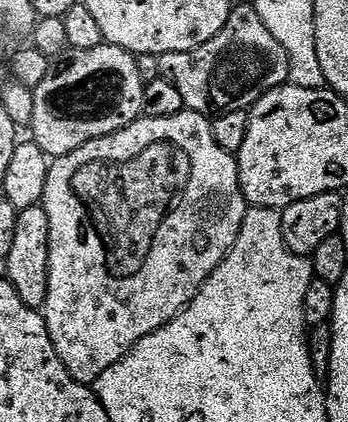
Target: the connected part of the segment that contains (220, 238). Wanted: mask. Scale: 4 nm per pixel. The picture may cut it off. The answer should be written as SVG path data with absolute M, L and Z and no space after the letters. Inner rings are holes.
M184 111L178 113L177 115L169 115L169 119L153 119L152 117L142 116L139 118L139 120L134 121L133 124L127 125L123 129L118 129L115 134L109 134L105 135L103 138L93 139L92 142L85 143L83 147L78 147L77 151L73 151L72 154L65 155L64 157L56 156L54 160L50 162L51 170L49 171L49 175L47 176L47 182L45 183L45 195L43 196L41 205L42 208L47 210L47 214L49 215L49 243L51 244L51 258L49 259L49 291L47 292L47 298L45 299L45 303L43 304L41 312L43 314L43 318L47 320L47 330L49 331L49 335L53 339L53 347L57 351L57 355L61 359L61 363L65 363L65 367L69 371L71 378L75 381L80 381L82 385L90 386L94 381L96 381L97 378L99 378L99 376L102 375L102 373L109 371L109 367L113 367L113 363L117 363L122 357L124 357L125 354L127 354L127 352L129 352L130 349L132 349L137 344L137 342L139 342L141 339L145 339L145 335L149 335L153 331L157 331L163 325L169 324L169 322L172 321L181 310L186 309L187 304L189 304L189 302L192 301L192 299L194 299L197 294L199 294L199 288L201 288L201 286L206 283L206 281L209 279L209 275L213 275L213 271L217 271L217 267L223 260L226 259L227 252L231 250L233 243L237 243L237 235L241 231L241 223L245 219L245 215L247 214L249 208L247 200L244 199L243 192L241 191L241 183L239 182L239 163L236 154L226 153L224 149L217 147L217 139L215 138L213 131L211 130L212 122L210 120L207 120L208 118L204 116L204 114L192 113L190 111ZM161 137L163 137L163 139L173 139L173 141L177 141L179 145L183 145L183 147L185 147L185 151L189 151L189 155L193 155L193 157L195 157L195 169L197 169L197 171L195 171L195 173L197 173L197 175L195 175L195 181L199 181L199 183L197 183L199 187L195 189L195 187L193 187L193 179L191 179L191 185L189 185L189 191L187 191L187 195L185 195L183 203L181 203L181 205L177 207L177 211L175 211L173 215L165 215L165 221L163 221L163 223L161 223L161 225L159 225L159 227L155 229L155 233L151 235L151 241L149 241L147 253L145 253L143 261L141 261L141 263L137 265L137 271L135 271L133 275L129 275L129 277L121 279L121 281L115 281L117 285L113 285L113 281L111 281L111 279L107 279L107 275L105 275L105 271L103 271L103 267L105 267L105 265L101 265L101 249L103 249L103 253L105 253L105 257L103 257L103 259L109 259L109 257L107 257L107 253L109 253L109 243L125 243L125 239L123 239L123 237L125 237L125 233L117 233L117 227L119 227L119 223L135 223L135 211L143 211L143 203L145 203L145 199L149 199L149 197L153 197L153 195L155 195L155 193L153 193L153 189L155 189L155 185L159 185L159 183L155 183L155 155L151 153L151 151L153 151L153 143L151 143L151 141L159 141ZM85 197L87 197L87 199L103 199L103 203L109 203L109 205L111 205L111 209L113 209L113 233L97 233L97 229L95 229L95 225L91 223L91 219L79 219L79 215L81 215L81 213L79 213L79 207L85 207L85 203L83 203L83 199L85 199Z

